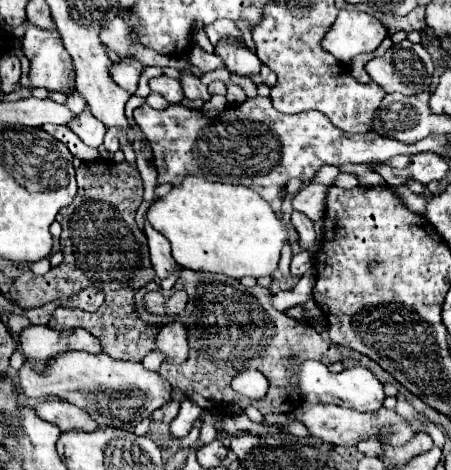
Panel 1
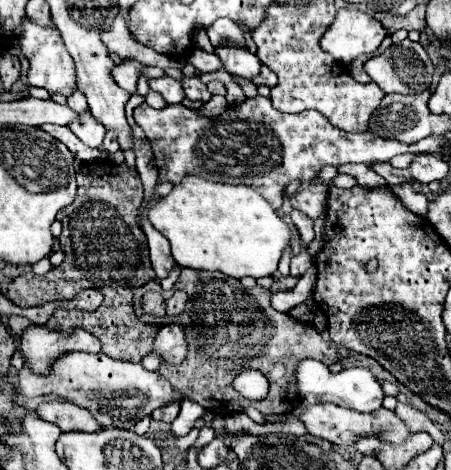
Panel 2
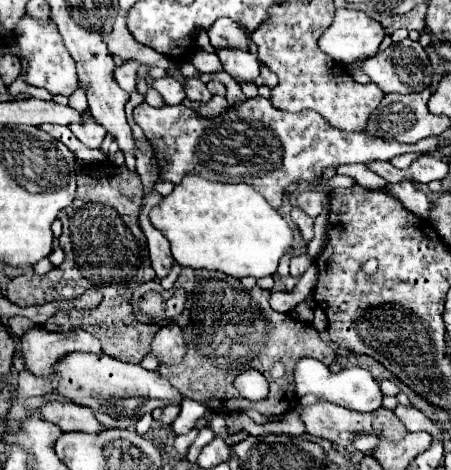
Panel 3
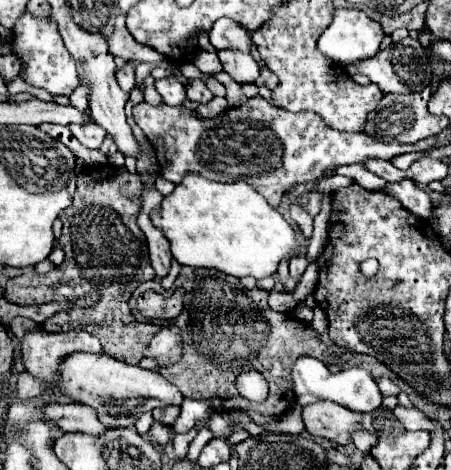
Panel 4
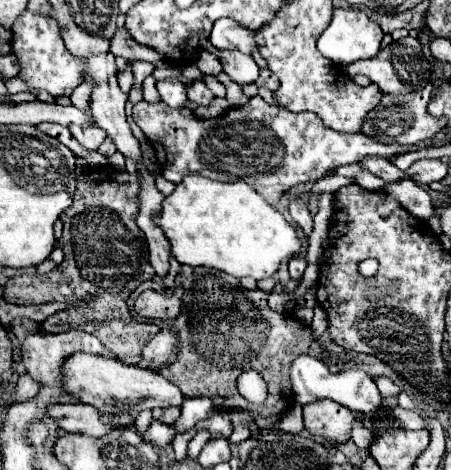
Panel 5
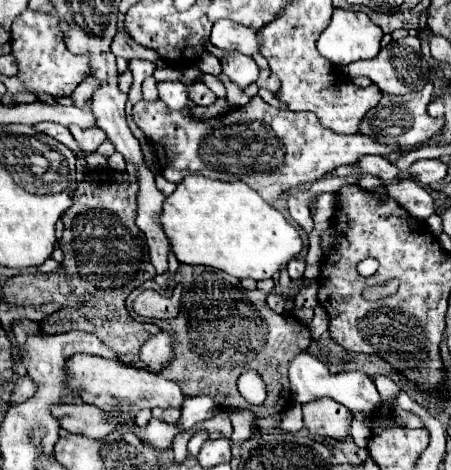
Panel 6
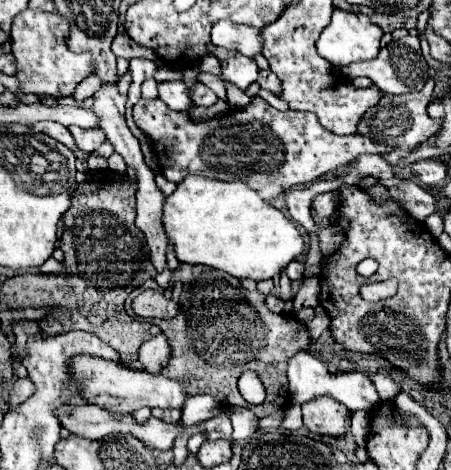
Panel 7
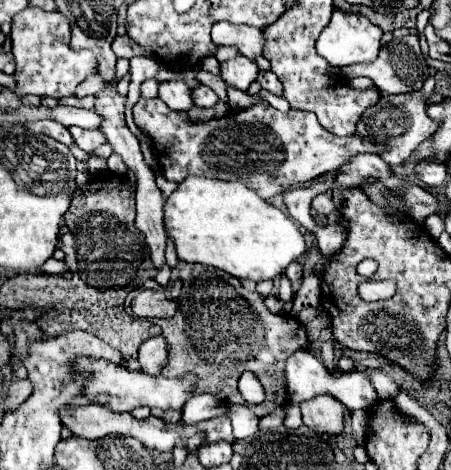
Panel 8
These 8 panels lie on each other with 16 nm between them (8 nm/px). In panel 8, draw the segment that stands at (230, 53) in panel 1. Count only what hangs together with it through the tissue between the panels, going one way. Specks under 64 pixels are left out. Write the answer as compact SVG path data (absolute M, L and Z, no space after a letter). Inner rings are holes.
M238 54L236 58L230 58L226 62L222 62L222 78L224 82L246 90L258 76L258 66L256 62L252 62L250 58Z

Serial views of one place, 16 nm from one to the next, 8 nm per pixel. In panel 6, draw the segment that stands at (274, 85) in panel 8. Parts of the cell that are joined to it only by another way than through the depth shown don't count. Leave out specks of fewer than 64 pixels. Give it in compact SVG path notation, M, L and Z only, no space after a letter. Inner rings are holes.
M260 70L260 76L258 76L256 84L258 84L260 88L268 88L268 90L272 90L272 92L278 92L278 88L280 88L278 78L276 78L270 70Z

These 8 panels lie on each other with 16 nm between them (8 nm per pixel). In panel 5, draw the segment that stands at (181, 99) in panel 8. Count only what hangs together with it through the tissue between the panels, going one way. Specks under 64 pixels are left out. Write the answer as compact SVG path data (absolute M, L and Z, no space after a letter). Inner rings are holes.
M158 80L156 90L170 108L182 108L186 104L186 86L178 80Z

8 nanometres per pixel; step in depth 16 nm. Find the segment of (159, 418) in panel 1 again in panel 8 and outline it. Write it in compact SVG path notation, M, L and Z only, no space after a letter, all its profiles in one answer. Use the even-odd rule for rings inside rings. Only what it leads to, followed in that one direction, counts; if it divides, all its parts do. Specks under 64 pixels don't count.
M154 408L152 416L164 420L164 422L170 422L170 424L178 424L182 414L180 414L180 410L158 410L158 408Z

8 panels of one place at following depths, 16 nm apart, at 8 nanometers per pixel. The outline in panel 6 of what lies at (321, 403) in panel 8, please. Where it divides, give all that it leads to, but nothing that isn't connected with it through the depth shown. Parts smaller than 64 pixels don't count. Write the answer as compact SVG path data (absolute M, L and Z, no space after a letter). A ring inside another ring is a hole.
M316 400L312 404L304 404L304 426L318 436L332 438L332 440L346 440L350 434L354 414L336 404L334 400Z

